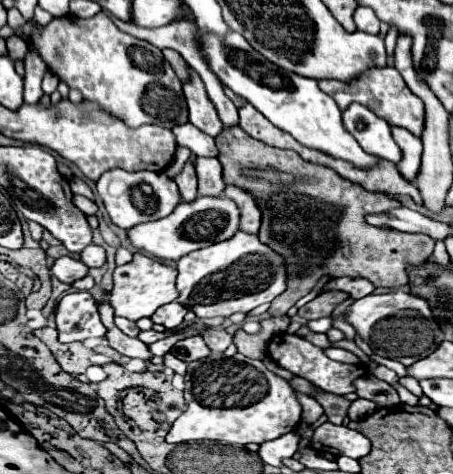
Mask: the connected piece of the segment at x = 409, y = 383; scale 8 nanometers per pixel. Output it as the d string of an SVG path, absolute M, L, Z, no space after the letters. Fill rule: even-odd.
M404 376L404 378L400 378L398 380L398 384L400 386L404 386L406 390L410 390L414 396L418 396L418 398L422 398L424 396L424 392L422 392L422 388L420 388L420 384L418 384L418 380L416 378L410 378L410 376Z

